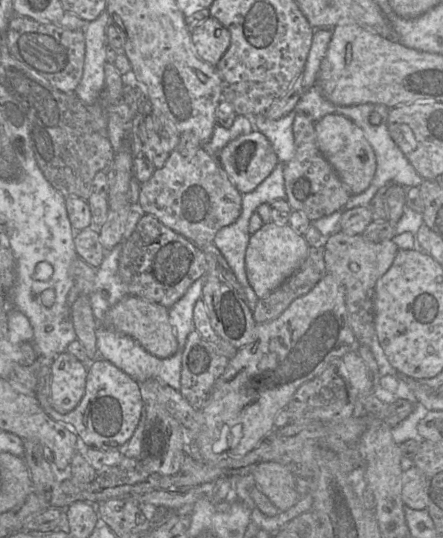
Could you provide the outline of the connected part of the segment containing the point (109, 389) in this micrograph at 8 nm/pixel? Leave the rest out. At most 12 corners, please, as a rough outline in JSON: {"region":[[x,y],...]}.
{"region":[[110,361],[88,367],[74,410],[43,409],[82,447],[118,450],[140,421],[140,383]]}

